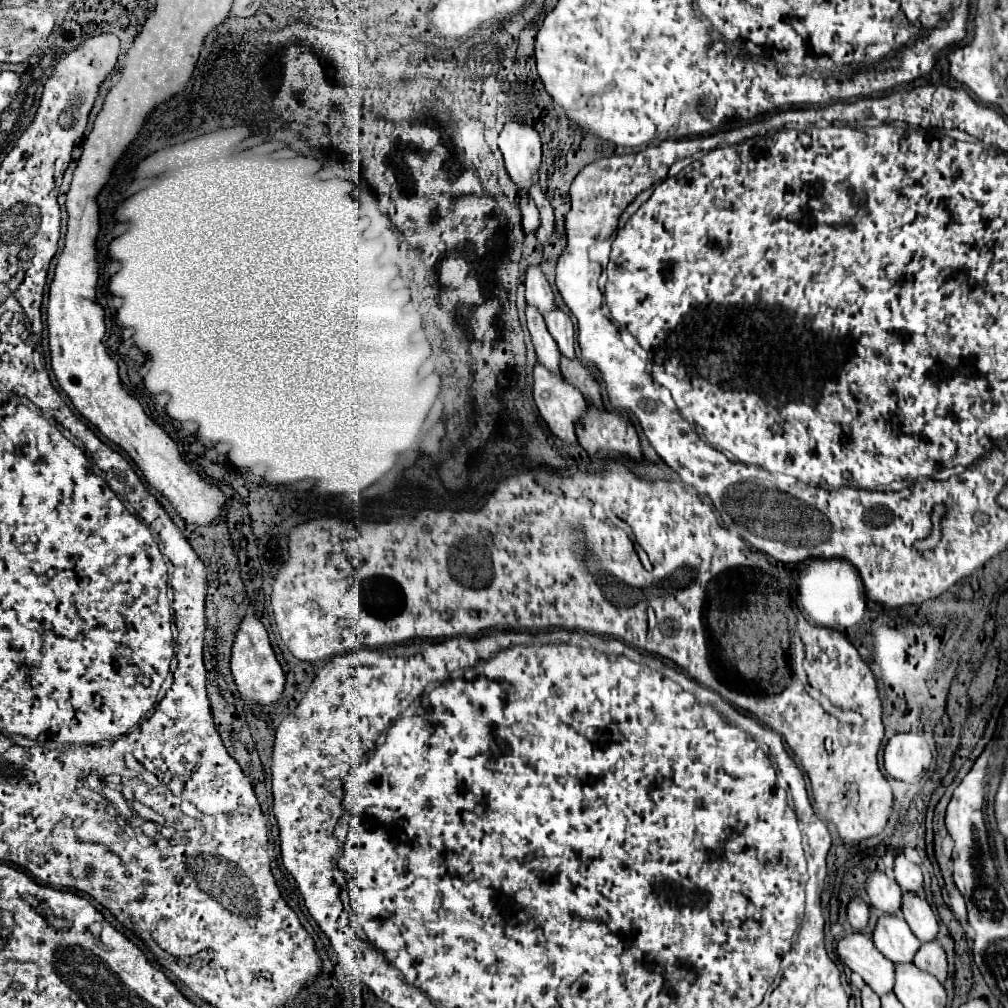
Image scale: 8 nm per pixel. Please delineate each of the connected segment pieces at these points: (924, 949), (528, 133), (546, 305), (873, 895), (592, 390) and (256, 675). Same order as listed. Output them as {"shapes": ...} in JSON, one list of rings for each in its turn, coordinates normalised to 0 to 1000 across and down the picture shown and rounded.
{"shapes":[[[[923,934],[923,936],[915,936],[913,943],[907,949],[907,957],[923,967],[927,967],[933,975],[937,975],[940,971],[940,953],[938,953],[938,945],[933,939],[931,934]]],[[[502,122],[496,136],[494,146],[500,154],[502,172],[508,178],[508,182],[524,191],[530,176],[536,170],[536,136],[534,132],[518,122]]],[[[526,265],[524,267],[520,283],[522,283],[522,301],[532,305],[532,309],[536,313],[542,313],[542,311],[552,307],[546,281],[542,279],[542,275],[540,275],[536,265]]],[[[865,866],[859,874],[861,894],[867,902],[873,902],[879,908],[891,908],[895,902],[895,884],[891,876],[879,866]]],[[[558,354],[558,358],[556,358],[556,366],[558,366],[560,376],[562,376],[565,382],[569,382],[589,406],[599,406],[593,380],[585,374],[583,366],[581,366],[573,356],[569,356],[569,358],[562,358],[562,354]]],[[[246,608],[240,614],[240,618],[238,618],[236,626],[234,626],[232,638],[230,638],[228,664],[230,664],[232,678],[236,680],[236,686],[238,686],[238,689],[242,693],[258,697],[258,699],[266,699],[266,697],[274,697],[276,691],[280,689],[282,676],[284,676],[282,674],[282,666],[280,666],[278,658],[274,656],[272,644],[270,644],[268,634],[266,634],[266,626],[260,620],[260,616],[258,616],[256,610]]]]}

